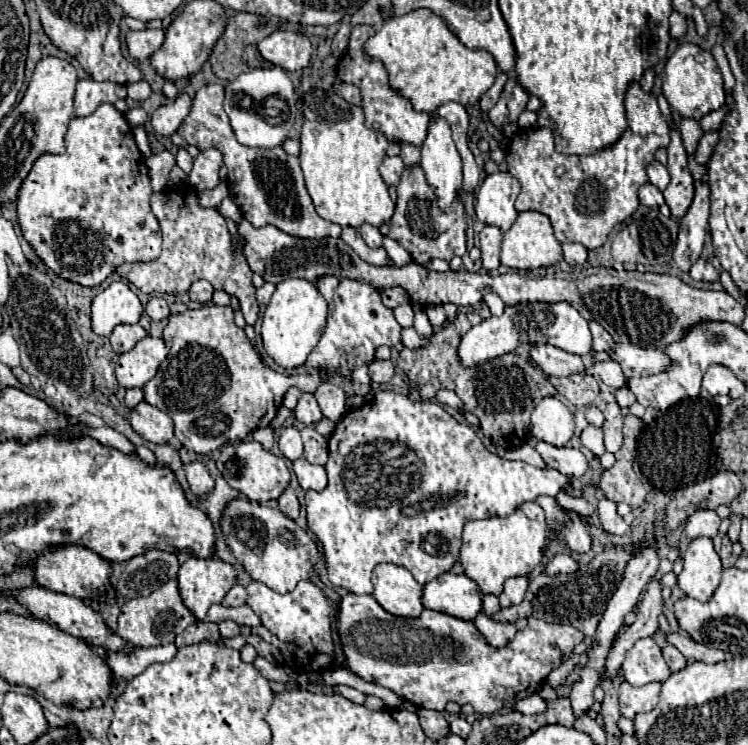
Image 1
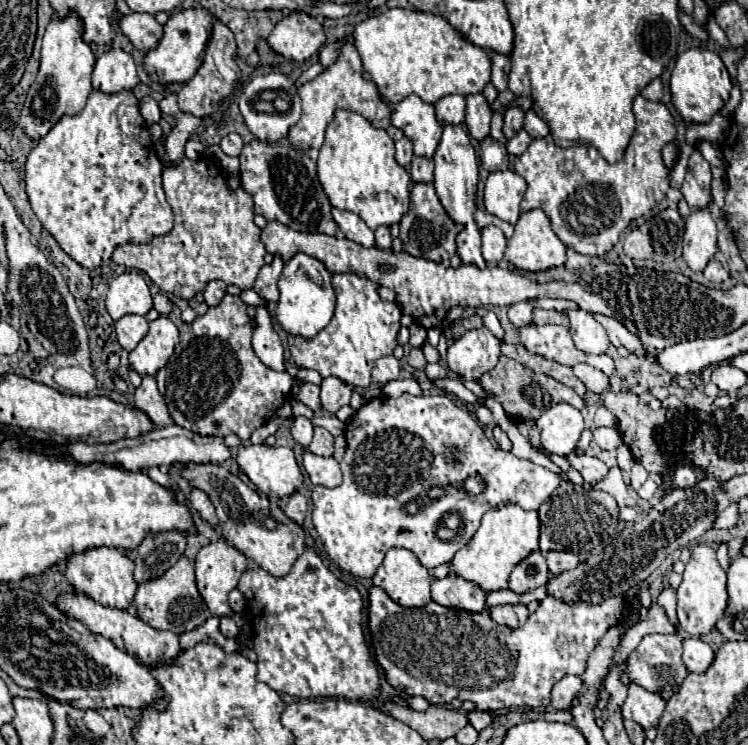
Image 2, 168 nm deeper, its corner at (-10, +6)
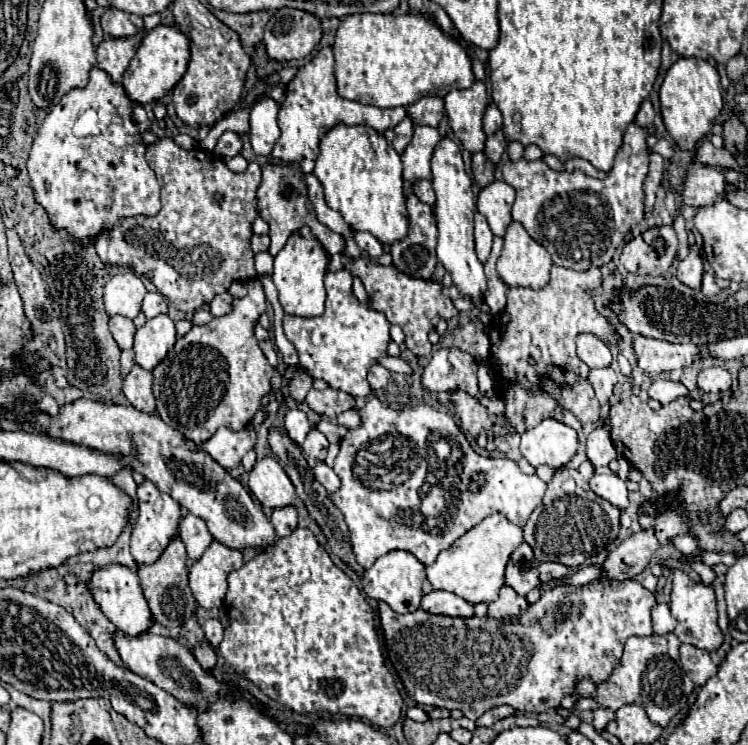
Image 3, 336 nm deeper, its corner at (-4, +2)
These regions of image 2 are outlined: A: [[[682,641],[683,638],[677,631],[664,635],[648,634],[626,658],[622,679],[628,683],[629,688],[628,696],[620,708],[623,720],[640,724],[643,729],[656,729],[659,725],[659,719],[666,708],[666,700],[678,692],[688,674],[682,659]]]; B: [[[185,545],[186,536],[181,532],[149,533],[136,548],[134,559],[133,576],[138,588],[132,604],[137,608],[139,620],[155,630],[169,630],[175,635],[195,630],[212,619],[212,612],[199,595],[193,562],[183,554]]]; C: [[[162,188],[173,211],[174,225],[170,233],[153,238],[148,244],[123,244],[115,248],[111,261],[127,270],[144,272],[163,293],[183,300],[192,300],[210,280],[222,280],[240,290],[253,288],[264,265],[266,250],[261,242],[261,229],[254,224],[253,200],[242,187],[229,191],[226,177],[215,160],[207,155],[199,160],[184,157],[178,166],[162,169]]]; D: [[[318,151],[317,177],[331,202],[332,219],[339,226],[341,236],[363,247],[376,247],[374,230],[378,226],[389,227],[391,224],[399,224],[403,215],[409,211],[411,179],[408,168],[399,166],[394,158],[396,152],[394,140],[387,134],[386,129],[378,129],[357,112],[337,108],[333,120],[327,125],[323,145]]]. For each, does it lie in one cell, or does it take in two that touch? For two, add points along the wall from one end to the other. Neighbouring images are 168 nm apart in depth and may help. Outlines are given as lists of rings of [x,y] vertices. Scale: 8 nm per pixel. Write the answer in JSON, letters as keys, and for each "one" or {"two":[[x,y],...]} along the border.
{"A":{"two":[[629,685],[636,683],[648,690],[657,691],[665,700]]},"B":{"two":[[183,554],[161,575],[154,579],[143,581],[138,585]]},"C":"one","D":{"two":[[332,207],[352,211],[373,231]]}}

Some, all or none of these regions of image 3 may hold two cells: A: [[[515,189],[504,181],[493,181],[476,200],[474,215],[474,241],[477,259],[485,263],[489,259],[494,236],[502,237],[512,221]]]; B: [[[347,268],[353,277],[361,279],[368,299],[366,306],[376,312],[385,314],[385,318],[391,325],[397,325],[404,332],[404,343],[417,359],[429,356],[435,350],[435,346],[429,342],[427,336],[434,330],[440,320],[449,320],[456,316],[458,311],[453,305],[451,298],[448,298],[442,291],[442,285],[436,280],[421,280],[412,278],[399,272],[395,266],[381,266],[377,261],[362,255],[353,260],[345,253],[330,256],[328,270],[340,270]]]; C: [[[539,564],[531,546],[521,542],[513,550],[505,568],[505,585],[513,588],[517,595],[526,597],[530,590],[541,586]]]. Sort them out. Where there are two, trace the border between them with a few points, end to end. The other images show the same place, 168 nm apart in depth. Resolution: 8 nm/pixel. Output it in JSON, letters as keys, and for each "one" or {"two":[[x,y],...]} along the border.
{"A":{"two":[[476,211],[486,220],[488,227],[494,235]]},"B":"one","C":"one"}

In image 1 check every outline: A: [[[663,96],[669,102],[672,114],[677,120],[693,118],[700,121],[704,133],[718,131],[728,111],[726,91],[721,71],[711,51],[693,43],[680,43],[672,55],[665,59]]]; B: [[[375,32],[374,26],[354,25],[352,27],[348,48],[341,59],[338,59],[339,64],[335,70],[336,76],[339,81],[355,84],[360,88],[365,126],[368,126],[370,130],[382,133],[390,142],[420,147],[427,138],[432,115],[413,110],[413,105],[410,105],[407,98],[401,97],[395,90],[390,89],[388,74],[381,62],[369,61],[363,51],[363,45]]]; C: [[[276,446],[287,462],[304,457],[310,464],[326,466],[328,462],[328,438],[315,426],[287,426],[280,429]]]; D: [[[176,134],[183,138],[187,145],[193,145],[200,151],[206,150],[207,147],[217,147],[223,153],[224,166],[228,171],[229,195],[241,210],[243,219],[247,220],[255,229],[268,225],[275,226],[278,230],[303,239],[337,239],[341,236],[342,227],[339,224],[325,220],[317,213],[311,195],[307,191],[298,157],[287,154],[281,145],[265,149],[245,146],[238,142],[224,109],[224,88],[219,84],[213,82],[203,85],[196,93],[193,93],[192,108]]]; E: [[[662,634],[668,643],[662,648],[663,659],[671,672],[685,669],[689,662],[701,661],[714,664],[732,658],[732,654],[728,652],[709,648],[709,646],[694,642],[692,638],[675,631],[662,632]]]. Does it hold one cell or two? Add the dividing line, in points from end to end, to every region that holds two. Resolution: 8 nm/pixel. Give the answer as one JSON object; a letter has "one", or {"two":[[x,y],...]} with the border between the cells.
{"A":{"two":[[725,105],[709,111],[700,121]]},"B":"one","C":{"two":[[300,428],[299,432],[304,456]]},"D":"one","E":{"two":[[668,645],[673,645],[689,661]]}}

